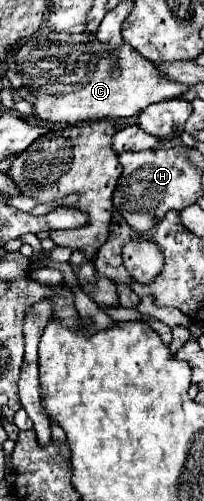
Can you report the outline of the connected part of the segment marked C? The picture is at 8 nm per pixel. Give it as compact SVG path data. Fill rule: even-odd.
M46 34L44 38L30 38L24 42L16 52L16 64L22 74L26 74L26 88L32 90L34 102L34 116L44 122L86 122L86 120L108 120L108 118L130 118L140 114L144 108L156 102L180 98L188 92L188 84L180 84L174 80L164 80L160 72L156 72L150 60L144 60L130 44L116 48L112 54L118 60L120 74L116 76L110 70L110 52L98 40L80 42L70 38L70 42L62 38L52 38ZM48 66L48 82L46 82L46 68Z

